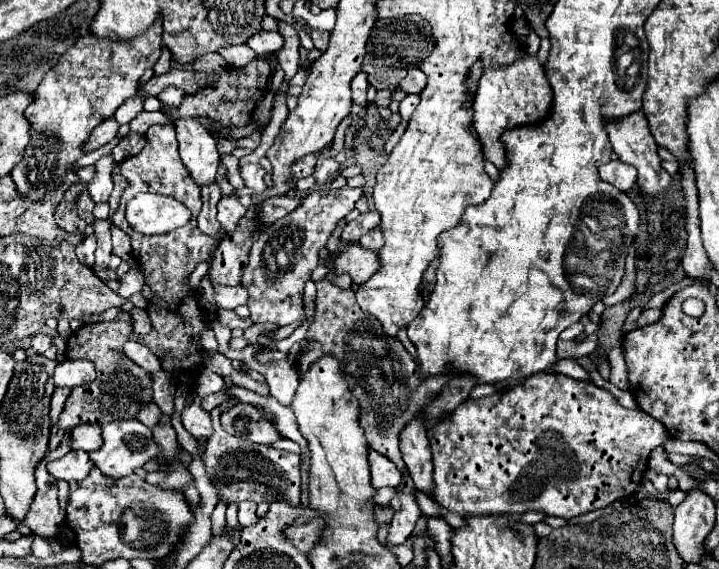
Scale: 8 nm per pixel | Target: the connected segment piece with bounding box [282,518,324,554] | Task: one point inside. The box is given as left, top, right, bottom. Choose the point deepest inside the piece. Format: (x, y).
(302, 536)

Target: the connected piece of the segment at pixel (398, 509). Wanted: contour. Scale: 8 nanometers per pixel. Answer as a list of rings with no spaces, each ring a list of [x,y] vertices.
[[[404,474],[402,484],[398,486],[398,490],[400,490],[400,494],[396,498],[392,498],[392,502],[390,502],[390,506],[394,508],[394,518],[392,518],[390,534],[388,534],[388,540],[386,540],[388,546],[404,544],[406,538],[412,534],[416,520],[422,516],[416,500],[414,500],[416,488],[406,474]]]

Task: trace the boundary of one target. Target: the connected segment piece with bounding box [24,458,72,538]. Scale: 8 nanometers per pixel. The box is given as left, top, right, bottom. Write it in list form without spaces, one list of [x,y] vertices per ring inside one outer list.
[[[44,458],[36,468],[36,500],[28,512],[28,520],[24,520],[32,534],[42,538],[64,538],[72,530],[66,524],[66,510],[58,500],[58,480],[46,470],[50,458]]]

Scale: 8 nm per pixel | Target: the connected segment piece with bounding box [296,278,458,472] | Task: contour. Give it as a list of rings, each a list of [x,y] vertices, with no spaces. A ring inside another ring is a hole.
[[[328,278],[316,282],[316,288],[316,320],[306,334],[312,344],[308,352],[296,362],[298,374],[302,376],[304,368],[308,368],[308,364],[314,364],[320,356],[324,356],[324,352],[332,352],[336,358],[340,358],[340,368],[344,368],[352,394],[360,400],[362,406],[360,426],[366,430],[368,446],[394,460],[404,472],[396,434],[400,428],[404,428],[404,424],[408,424],[408,420],[418,416],[420,404],[424,404],[428,396],[436,396],[450,378],[458,375],[450,373],[422,378],[418,364],[406,352],[402,342],[392,340],[380,332],[380,322],[374,316],[362,312],[352,290],[340,290]]]

